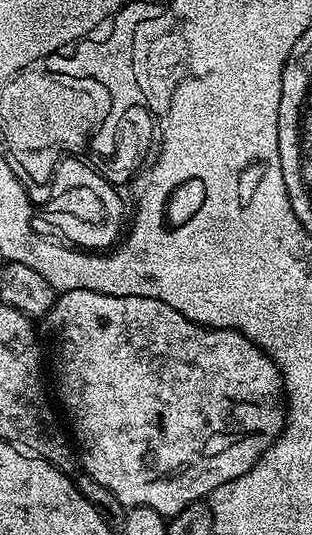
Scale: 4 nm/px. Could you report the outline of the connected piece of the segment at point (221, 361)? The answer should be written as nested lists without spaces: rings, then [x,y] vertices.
[[[94,290],[60,292],[54,306],[48,311],[46,323],[48,336],[52,339],[50,372],[56,375],[56,388],[60,391],[59,407],[68,411],[67,423],[78,449],[79,467],[83,475],[94,478],[94,482],[102,482],[102,486],[106,486],[106,490],[110,490],[110,494],[114,494],[118,502],[128,508],[150,506],[150,510],[158,510],[158,514],[166,518],[177,516],[187,504],[211,497],[212,491],[218,486],[246,474],[246,470],[254,467],[264,451],[280,439],[286,419],[285,382],[280,375],[280,367],[253,340],[241,332],[235,332],[233,328],[208,328],[205,324],[196,324],[178,314],[174,306],[154,298],[111,296],[98,294]]]

